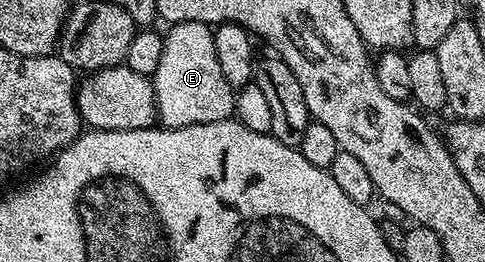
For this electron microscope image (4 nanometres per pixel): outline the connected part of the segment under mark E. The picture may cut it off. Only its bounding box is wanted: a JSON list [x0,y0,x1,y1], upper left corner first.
[151,22,235,130]

